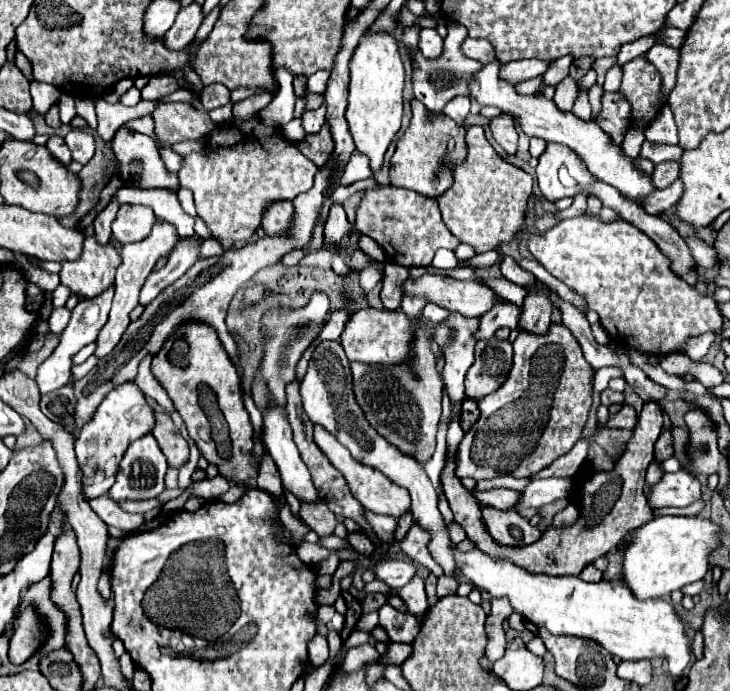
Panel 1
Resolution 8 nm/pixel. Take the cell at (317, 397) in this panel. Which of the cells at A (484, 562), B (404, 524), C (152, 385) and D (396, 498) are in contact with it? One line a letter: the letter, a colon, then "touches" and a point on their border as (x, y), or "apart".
A: touches (454, 559)
B: touches (412, 516)
C: apart
D: touches (366, 464)

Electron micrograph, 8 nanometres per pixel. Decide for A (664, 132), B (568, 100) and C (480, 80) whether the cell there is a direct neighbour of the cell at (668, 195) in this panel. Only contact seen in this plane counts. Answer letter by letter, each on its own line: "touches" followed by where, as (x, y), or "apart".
A: apart
B: apart
C: touches (648, 196)

